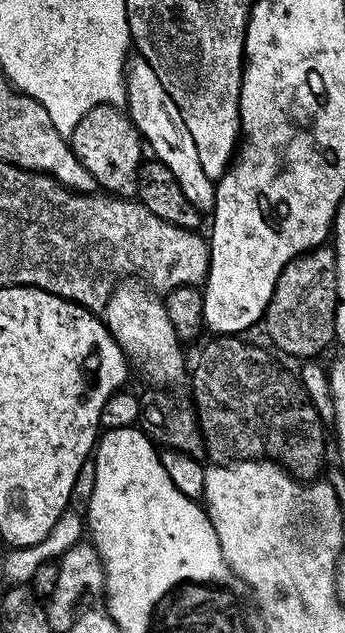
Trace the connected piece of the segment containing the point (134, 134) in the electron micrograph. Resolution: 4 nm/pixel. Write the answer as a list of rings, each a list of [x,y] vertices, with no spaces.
[[[98,105],[93,107],[93,111],[85,111],[85,115],[81,115],[81,123],[73,127],[69,144],[81,167],[93,175],[100,190],[116,197],[135,197],[139,166],[145,160],[145,142],[120,106]]]

